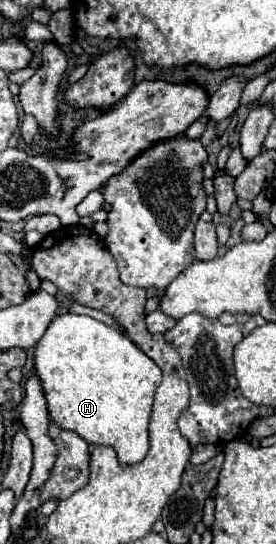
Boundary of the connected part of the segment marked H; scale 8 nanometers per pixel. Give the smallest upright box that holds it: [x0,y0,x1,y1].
[34,315,162,465]

